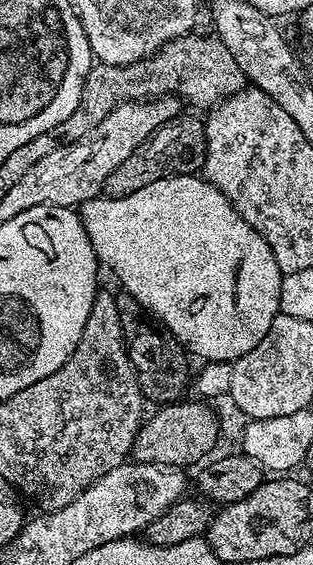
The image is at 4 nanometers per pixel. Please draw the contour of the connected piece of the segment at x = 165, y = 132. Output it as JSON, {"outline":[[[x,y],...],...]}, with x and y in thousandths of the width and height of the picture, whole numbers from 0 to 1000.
{"outline":[[[594,204],[556,207],[486,242],[463,246],[463,253],[450,253],[450,260],[438,260],[438,267],[425,267],[425,274],[412,274],[412,281],[399,281],[399,288],[387,288],[387,296],[374,296],[374,303],[361,303],[348,317],[335,317],[329,342],[348,349],[396,349],[425,345],[425,338],[450,338],[450,331],[473,324],[502,324],[502,317],[633,308],[655,288],[658,265],[649,214]]]}

